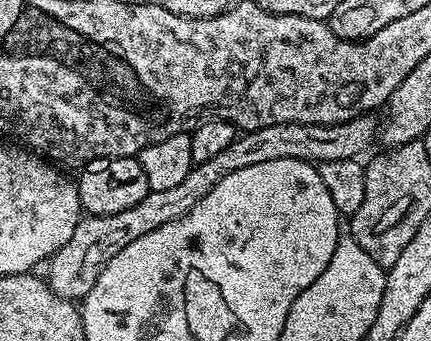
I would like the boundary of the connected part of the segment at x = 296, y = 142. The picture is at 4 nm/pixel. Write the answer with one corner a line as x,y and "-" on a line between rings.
373,116
352,118
346,122
340,122
334,126
320,126
319,124
271,124
271,128
259,128
242,133
235,141
219,152
212,160
203,160
196,163
187,172
187,177
176,188
166,188
164,192
150,190
139,204
127,208
123,212
115,212
115,216
95,216
94,214
82,217
80,224
75,228
71,240
63,244
53,254
50,262
48,283
51,289
60,298
80,300
95,288
95,280
99,280
99,272
118,252
123,252
131,240
139,240
139,236
147,236
147,232
155,232
155,228
163,228
171,220
179,220
219,180
231,176
239,168
251,168
251,164
263,164
263,160
283,160
284,158
298,158
304,162
320,164
327,160
347,160
357,158
368,148
379,134
378,119

